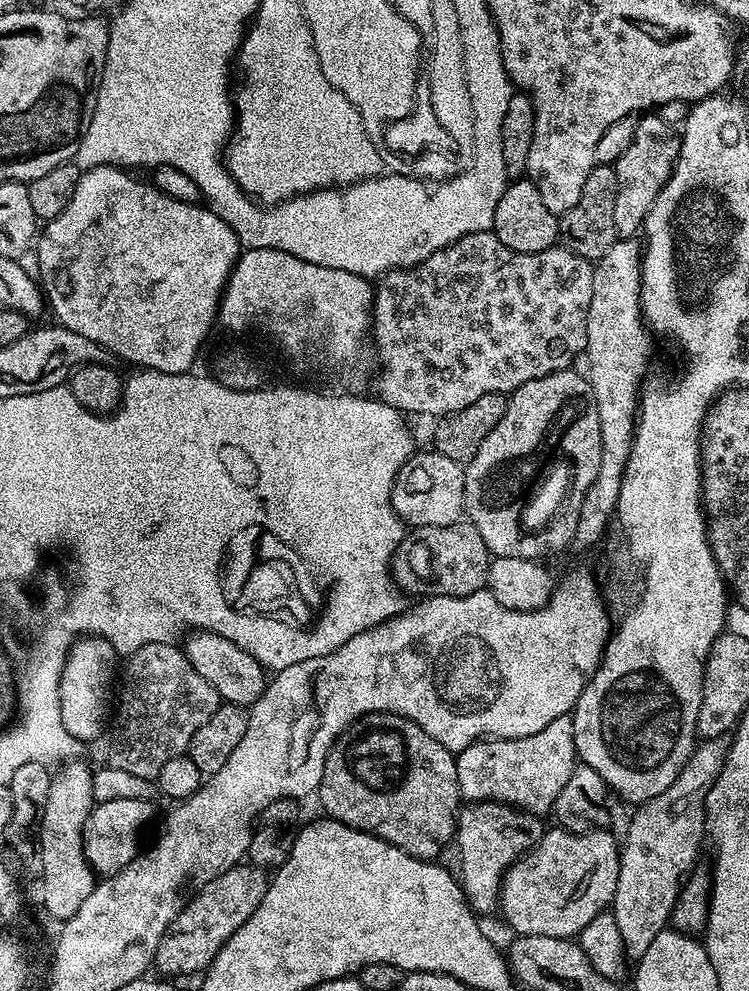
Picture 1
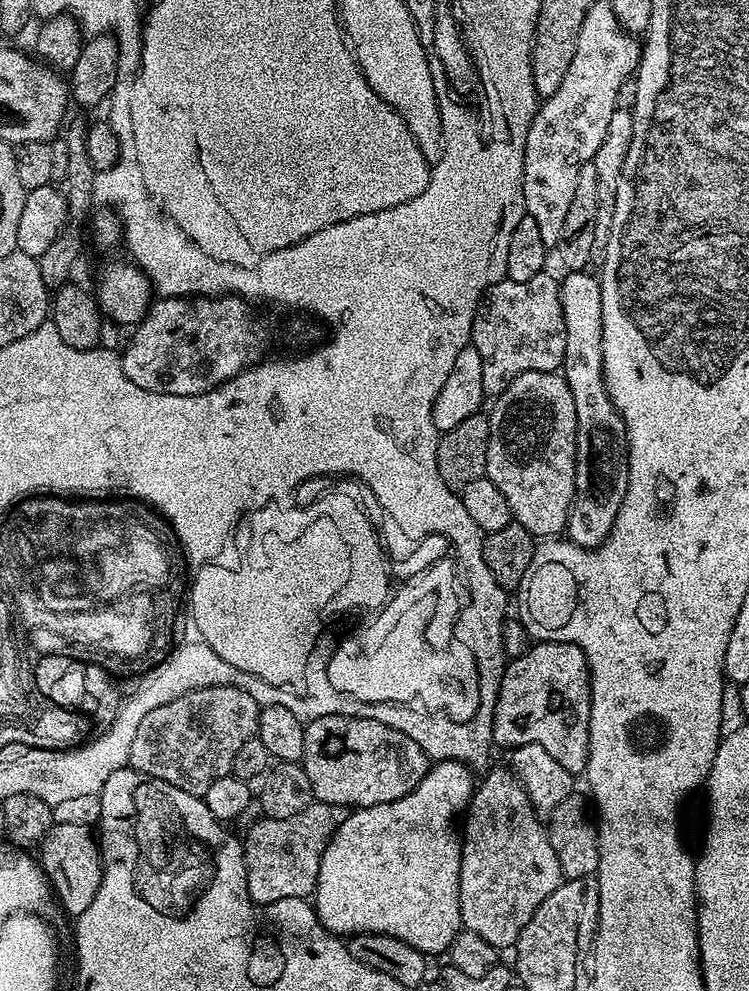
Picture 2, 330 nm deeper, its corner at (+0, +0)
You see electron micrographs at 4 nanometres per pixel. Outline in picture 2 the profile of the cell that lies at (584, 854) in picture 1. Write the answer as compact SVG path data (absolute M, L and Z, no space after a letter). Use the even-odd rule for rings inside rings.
M492 766L483 776L484 781L475 785L462 820L460 923L467 931L478 934L478 938L486 938L490 946L504 950L515 945L526 922L534 918L534 910L538 910L538 906L542 906L542 902L546 902L546 898L550 898L550 894L558 890L564 875L558 864L558 854L554 854L554 846L550 846L545 825L534 811L526 790L511 767Z

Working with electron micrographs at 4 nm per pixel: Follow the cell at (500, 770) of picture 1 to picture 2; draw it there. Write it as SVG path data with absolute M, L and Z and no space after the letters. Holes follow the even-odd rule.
M541 640L533 643L521 656L507 661L504 676L500 679L498 698L492 719L492 742L511 750L523 744L543 746L561 766L574 774L588 767L588 743L590 742L590 674L586 654L570 642Z

